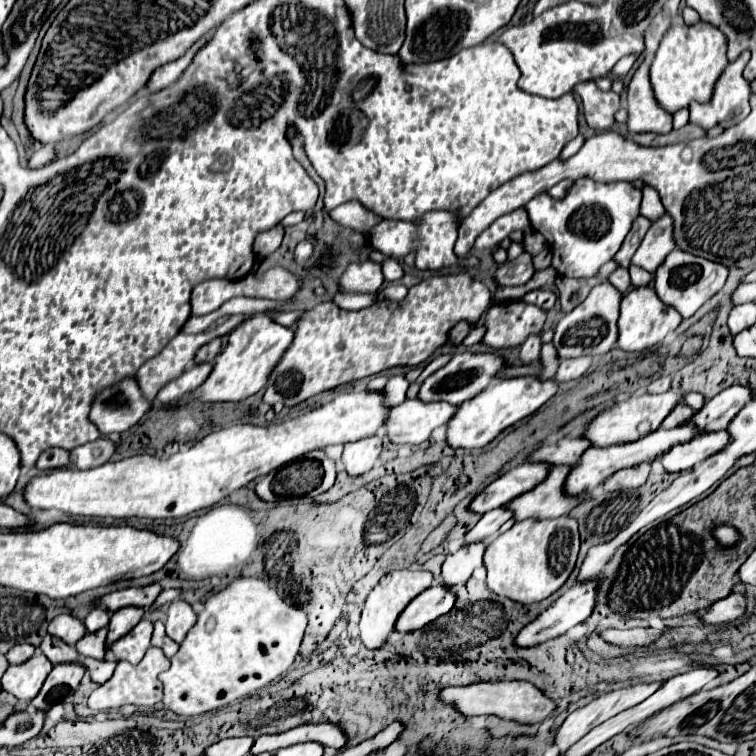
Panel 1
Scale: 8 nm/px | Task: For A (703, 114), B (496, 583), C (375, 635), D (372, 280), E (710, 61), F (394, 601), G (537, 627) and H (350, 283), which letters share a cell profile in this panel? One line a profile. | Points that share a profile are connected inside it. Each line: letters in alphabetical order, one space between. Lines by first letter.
A
B
C F
D H
E
G

